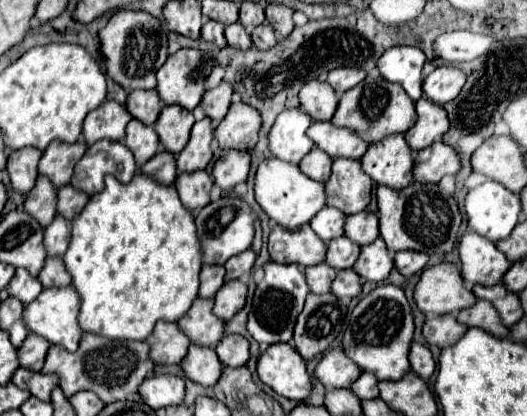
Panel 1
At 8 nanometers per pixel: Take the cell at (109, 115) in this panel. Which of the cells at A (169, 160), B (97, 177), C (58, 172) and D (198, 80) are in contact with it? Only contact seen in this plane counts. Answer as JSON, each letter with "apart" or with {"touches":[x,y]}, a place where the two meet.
{"A":"apart","B":{"touches":[106,138]},"C":{"touches":[85,141]},"D":"apart"}

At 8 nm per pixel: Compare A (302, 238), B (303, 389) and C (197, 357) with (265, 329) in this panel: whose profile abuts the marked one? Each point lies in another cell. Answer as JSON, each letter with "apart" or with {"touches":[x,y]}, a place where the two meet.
{"A":{"touches":[287,263]},"B":{"touches":[277,342]},"C":"apart"}

